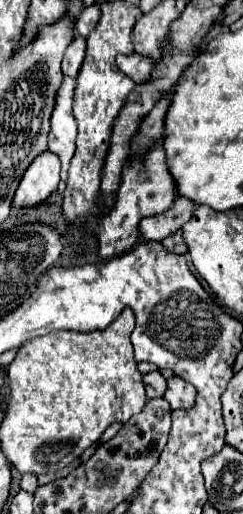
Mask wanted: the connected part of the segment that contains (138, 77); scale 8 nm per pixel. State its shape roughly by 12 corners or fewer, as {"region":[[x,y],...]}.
{"region":[[138,54],[118,56],[116,64],[138,84],[148,82],[152,62]]}

